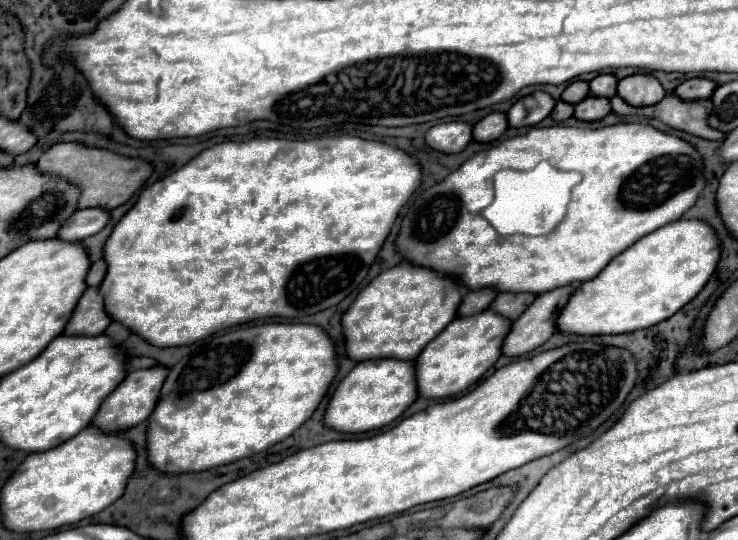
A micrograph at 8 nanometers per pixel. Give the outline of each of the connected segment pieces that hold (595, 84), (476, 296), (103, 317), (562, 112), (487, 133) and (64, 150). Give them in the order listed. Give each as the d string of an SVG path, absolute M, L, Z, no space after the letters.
M600 74L590 82L590 94L596 98L612 98L616 94L616 84L612 74Z
M476 290L476 292L466 292L462 296L462 302L458 306L458 316L466 318L466 316L474 316L480 310L488 308L488 302L492 302L492 298L496 296L494 290Z
M88 288L78 300L62 334L96 336L96 334L102 334L108 324L110 324L110 318L102 308L102 296L98 288Z
M558 102L556 106L554 106L554 110L552 110L552 118L556 120L556 122L562 122L562 120L566 120L566 118L570 118L572 116L572 106L568 106L566 102Z
M492 112L486 118L482 118L478 124L474 124L472 138L476 142L494 142L494 140L498 140L504 134L506 128L508 128L506 114Z
M54 144L50 146L40 160L36 162L38 172L48 176L64 178L66 182L80 188L80 200L78 210L82 208L102 208L112 210L120 204L124 204L152 174L152 166L138 158L124 158L118 154L112 154L108 150L98 148L86 148L80 144Z

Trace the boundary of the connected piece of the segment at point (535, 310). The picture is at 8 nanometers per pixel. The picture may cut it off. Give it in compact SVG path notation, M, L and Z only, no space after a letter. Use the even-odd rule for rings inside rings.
M572 286L540 294L532 306L528 306L528 310L512 324L502 342L502 354L514 358L542 346L554 334L558 312L568 302L570 294Z

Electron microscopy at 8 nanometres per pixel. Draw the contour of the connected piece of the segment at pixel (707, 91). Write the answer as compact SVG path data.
M692 78L692 80L686 80L682 82L674 94L676 98L684 100L684 102L690 102L690 100L706 100L712 96L712 90L716 88L716 84L712 80L706 80L706 78Z

